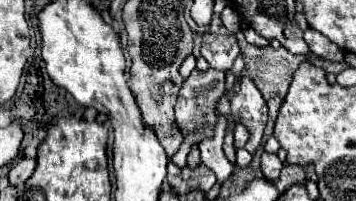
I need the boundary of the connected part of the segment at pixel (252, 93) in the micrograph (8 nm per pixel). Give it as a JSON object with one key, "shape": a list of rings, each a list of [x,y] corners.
{"shape":[[[243,76],[241,90],[231,100],[231,116],[237,124],[247,126],[249,140],[245,144],[245,150],[255,152],[263,138],[263,128],[267,122],[267,104],[257,86],[247,76]]]}

